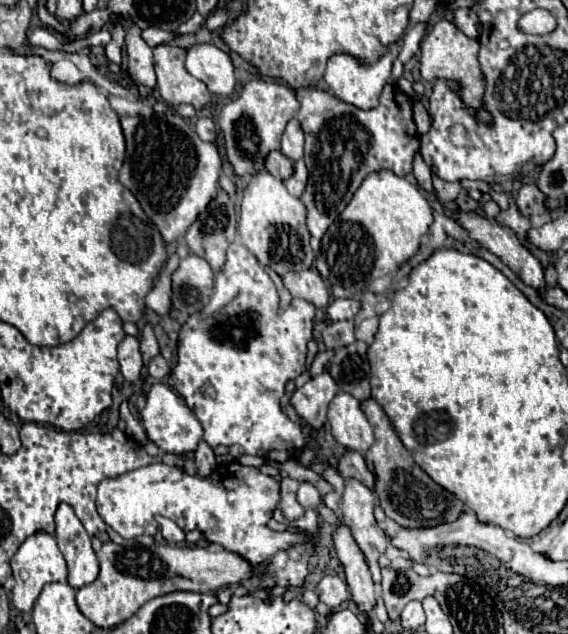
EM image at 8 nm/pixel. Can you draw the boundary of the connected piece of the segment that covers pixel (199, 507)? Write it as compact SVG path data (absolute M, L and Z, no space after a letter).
M152 463L116 479L106 479L98 485L96 507L100 517L124 539L138 535L156 535L156 515L176 521L184 531L200 529L210 543L220 543L224 549L242 555L252 565L262 565L278 551L288 549L306 537L300 533L278 533L268 527L272 511L280 501L280 485L274 477L260 473L254 467L232 463L234 473L218 469L212 479L190 477L178 467Z

